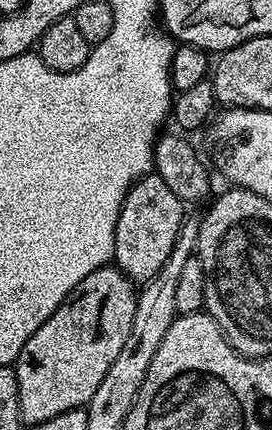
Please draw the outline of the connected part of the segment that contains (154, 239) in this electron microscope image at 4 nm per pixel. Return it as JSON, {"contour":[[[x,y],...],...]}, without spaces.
{"contour":[[[155,172],[140,178],[128,190],[126,200],[118,212],[118,224],[114,228],[114,265],[133,283],[150,282],[166,263],[178,240],[180,227],[186,221],[185,203],[170,192],[162,176]]]}

